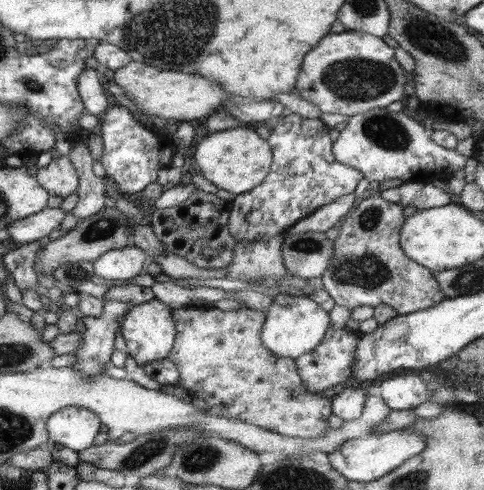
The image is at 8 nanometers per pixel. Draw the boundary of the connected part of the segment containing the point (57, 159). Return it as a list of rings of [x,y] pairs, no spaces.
[[[55,155],[46,167],[38,169],[35,177],[52,195],[65,197],[77,192],[79,176],[67,156]]]

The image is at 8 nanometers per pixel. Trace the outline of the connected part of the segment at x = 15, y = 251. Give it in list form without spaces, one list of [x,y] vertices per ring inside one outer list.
[[[34,240],[27,245],[21,244],[20,247],[10,248],[8,254],[4,254],[2,258],[21,293],[38,284],[34,261],[39,250],[40,241]]]

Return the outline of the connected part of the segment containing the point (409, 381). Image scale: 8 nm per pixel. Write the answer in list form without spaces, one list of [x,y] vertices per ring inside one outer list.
[[[406,373],[379,381],[380,396],[391,410],[410,411],[428,401],[428,388],[420,376]]]

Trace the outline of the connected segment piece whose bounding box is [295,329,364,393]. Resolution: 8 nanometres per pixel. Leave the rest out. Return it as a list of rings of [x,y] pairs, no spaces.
[[[328,330],[323,342],[310,353],[295,359],[299,374],[302,375],[303,385],[311,392],[321,393],[330,386],[340,384],[351,376],[351,368],[355,361],[355,350],[359,340],[364,336],[362,332],[350,333],[348,330]]]

